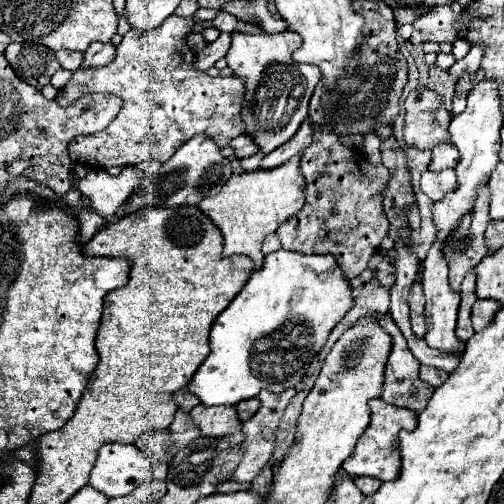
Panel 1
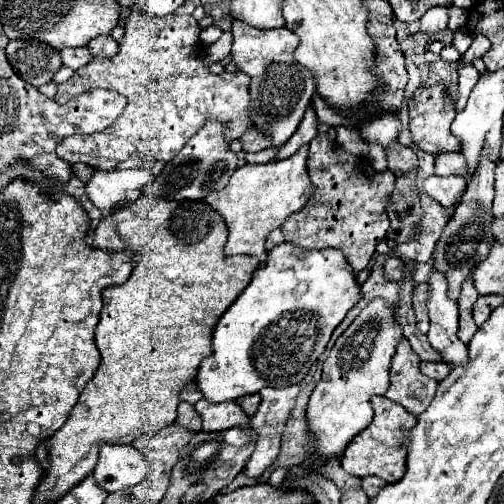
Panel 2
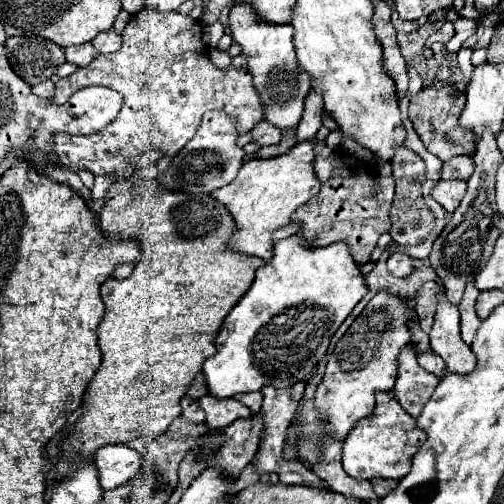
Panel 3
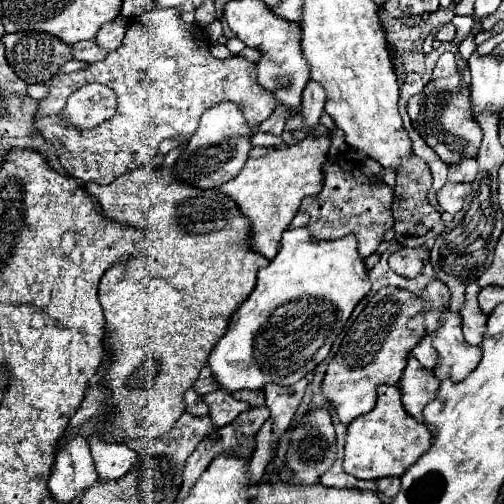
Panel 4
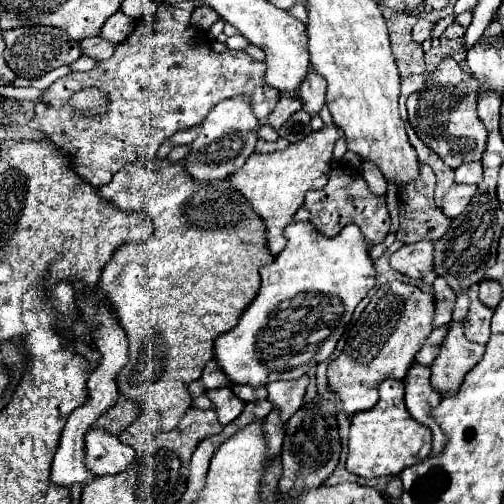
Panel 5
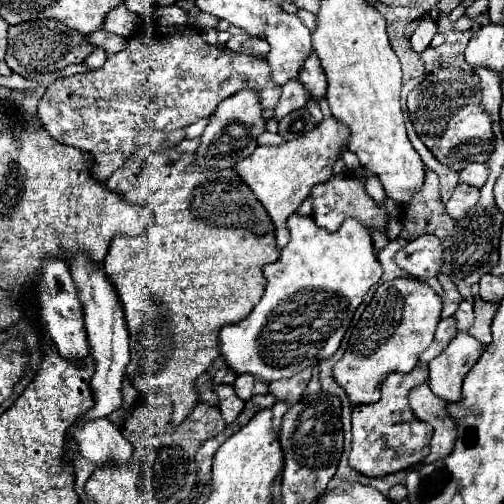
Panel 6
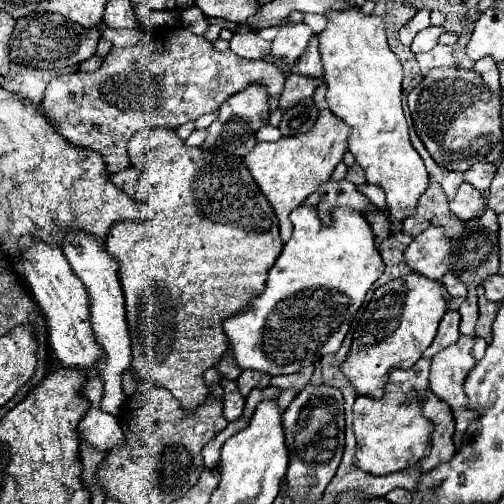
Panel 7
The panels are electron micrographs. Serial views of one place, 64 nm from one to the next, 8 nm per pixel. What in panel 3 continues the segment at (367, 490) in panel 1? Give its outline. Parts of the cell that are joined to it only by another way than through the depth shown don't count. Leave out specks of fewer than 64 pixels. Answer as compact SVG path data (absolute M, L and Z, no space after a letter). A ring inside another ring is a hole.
M372 478L370 484L372 484L374 494L376 494L378 498L382 498L386 492L390 492L392 488L396 488L398 482L396 482L396 480L384 480L384 478Z

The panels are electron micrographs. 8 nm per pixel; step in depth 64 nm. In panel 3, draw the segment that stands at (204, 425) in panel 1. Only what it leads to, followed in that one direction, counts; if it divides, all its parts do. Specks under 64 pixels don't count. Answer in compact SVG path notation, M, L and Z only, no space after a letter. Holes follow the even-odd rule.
M204 396L198 400L200 408L206 412L206 426L212 430L226 428L238 418L248 418L252 412L238 400L228 398L228 400L218 400L214 396Z

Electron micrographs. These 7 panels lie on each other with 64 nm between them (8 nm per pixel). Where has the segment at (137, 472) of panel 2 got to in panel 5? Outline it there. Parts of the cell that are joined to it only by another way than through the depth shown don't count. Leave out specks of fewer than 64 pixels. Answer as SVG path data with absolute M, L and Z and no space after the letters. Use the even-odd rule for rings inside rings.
M104 430L86 432L86 466L96 476L114 476L124 472L134 458L134 450Z

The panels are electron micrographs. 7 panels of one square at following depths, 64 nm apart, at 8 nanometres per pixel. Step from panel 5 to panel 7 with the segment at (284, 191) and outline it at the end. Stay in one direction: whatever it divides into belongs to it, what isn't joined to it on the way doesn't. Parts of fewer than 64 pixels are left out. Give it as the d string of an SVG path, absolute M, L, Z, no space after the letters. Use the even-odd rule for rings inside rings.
M322 110L314 128L310 132L288 136L278 142L260 142L256 148L244 156L244 166L256 180L260 192L264 192L264 198L268 204L272 204L272 210L276 212L278 226L280 226L280 240L286 242L292 234L292 224L288 220L288 214L298 208L322 182L328 182L336 164L342 160L348 144L350 128L346 122L336 118L330 110Z

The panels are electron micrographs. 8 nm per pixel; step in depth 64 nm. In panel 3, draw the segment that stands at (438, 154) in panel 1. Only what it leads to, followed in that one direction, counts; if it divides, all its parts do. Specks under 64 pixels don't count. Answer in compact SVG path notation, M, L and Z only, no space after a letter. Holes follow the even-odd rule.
M454 156L454 160L442 164L444 180L452 180L452 178L468 180L472 172L474 172L474 164L472 164L472 158L468 158L468 156Z

